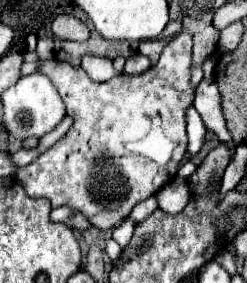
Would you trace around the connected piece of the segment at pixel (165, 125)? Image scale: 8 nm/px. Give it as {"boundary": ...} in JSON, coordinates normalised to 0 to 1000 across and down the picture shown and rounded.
{"boundary":[[[737,110],[688,138],[648,194],[648,216],[599,251],[567,265],[470,265],[429,293],[389,293],[324,237],[291,237],[235,208],[162,216],[162,201],[130,180],[113,180],[97,208],[162,223],[162,258],[219,286],[243,343],[259,350],[275,406],[300,406],[300,442],[283,463],[194,534],[154,548],[121,583],[81,590],[65,611],[65,633],[89,647],[97,675],[130,689],[130,703],[202,703],[211,731],[275,724],[300,746],[324,746],[381,802],[453,809],[526,760],[551,717],[599,703],[713,625],[713,604],[737,576],[729,562],[761,519],[753,392],[785,371],[794,329],[769,293],[777,124],[761,110]]]}

